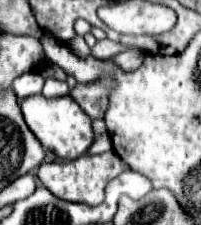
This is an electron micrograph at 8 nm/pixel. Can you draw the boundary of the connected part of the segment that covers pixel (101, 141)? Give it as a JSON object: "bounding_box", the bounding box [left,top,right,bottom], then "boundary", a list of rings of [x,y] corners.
{"bounding_box":[88,134,112,154],"boundary":[[[100,134],[94,138],[92,146],[88,148],[88,154],[100,154],[100,152],[106,152],[106,150],[112,150],[112,140],[108,134]]]}

